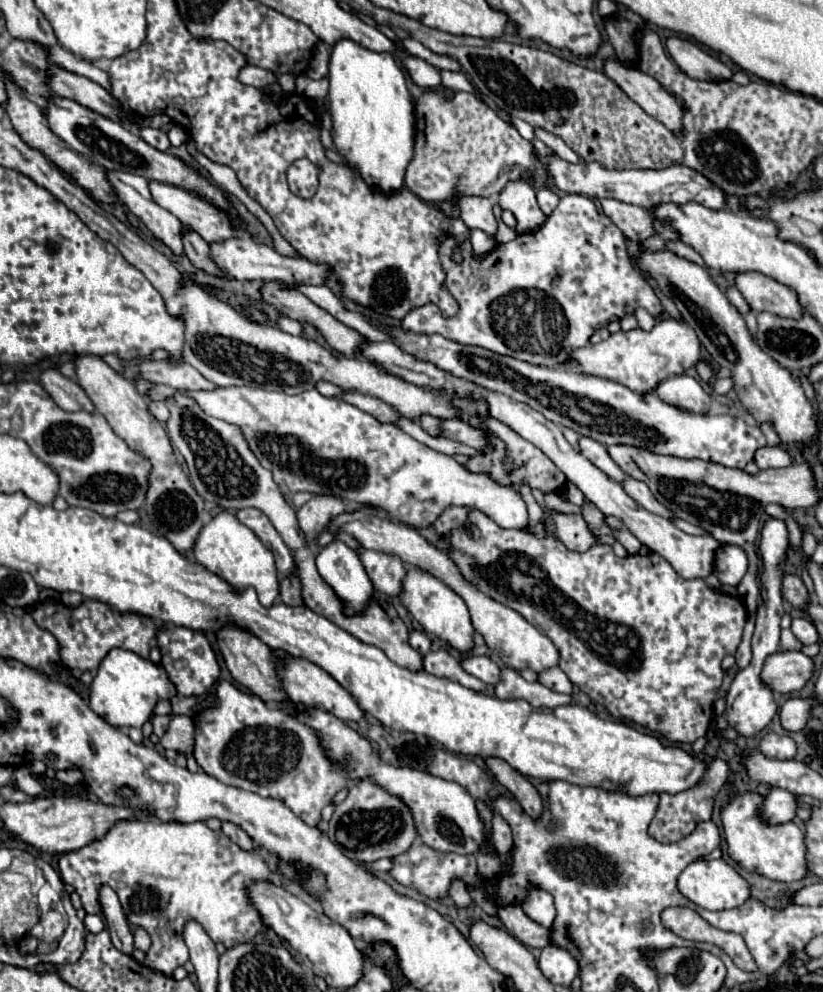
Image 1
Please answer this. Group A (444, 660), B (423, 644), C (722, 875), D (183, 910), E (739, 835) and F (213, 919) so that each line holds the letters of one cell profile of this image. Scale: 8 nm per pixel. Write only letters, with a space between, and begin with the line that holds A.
A
B
C
D F
E

